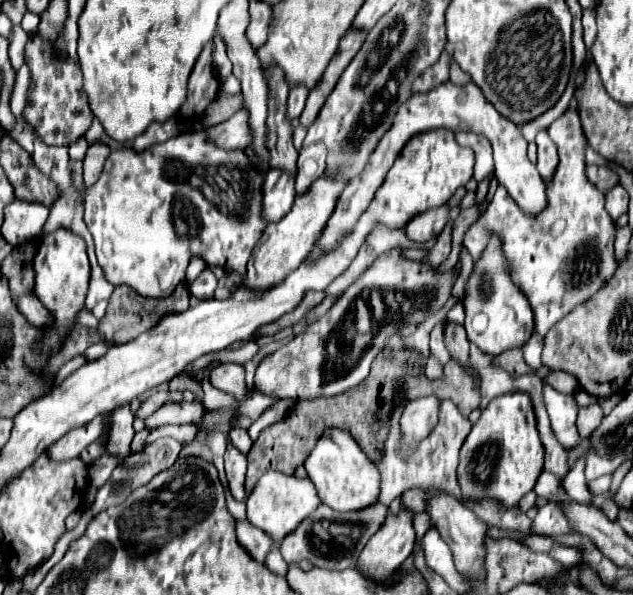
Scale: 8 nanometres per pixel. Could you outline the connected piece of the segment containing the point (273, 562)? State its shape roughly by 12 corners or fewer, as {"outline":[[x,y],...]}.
{"outline":[[279,549],[267,555],[265,565],[277,573],[287,573],[287,561],[281,559]]}

